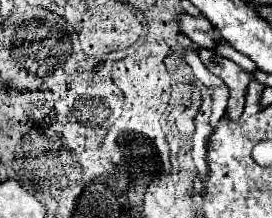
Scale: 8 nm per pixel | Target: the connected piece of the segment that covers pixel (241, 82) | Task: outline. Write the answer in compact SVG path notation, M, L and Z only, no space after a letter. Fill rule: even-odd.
M200 49L200 59L208 67L210 73L220 77L228 85L230 97L228 97L228 107L226 107L224 115L228 119L232 119L232 121L240 119L242 109L244 109L246 89L248 89L248 83L252 81L252 75L246 73L242 67L238 67L234 61L226 59L226 57L220 57L220 55L212 53L212 51Z

